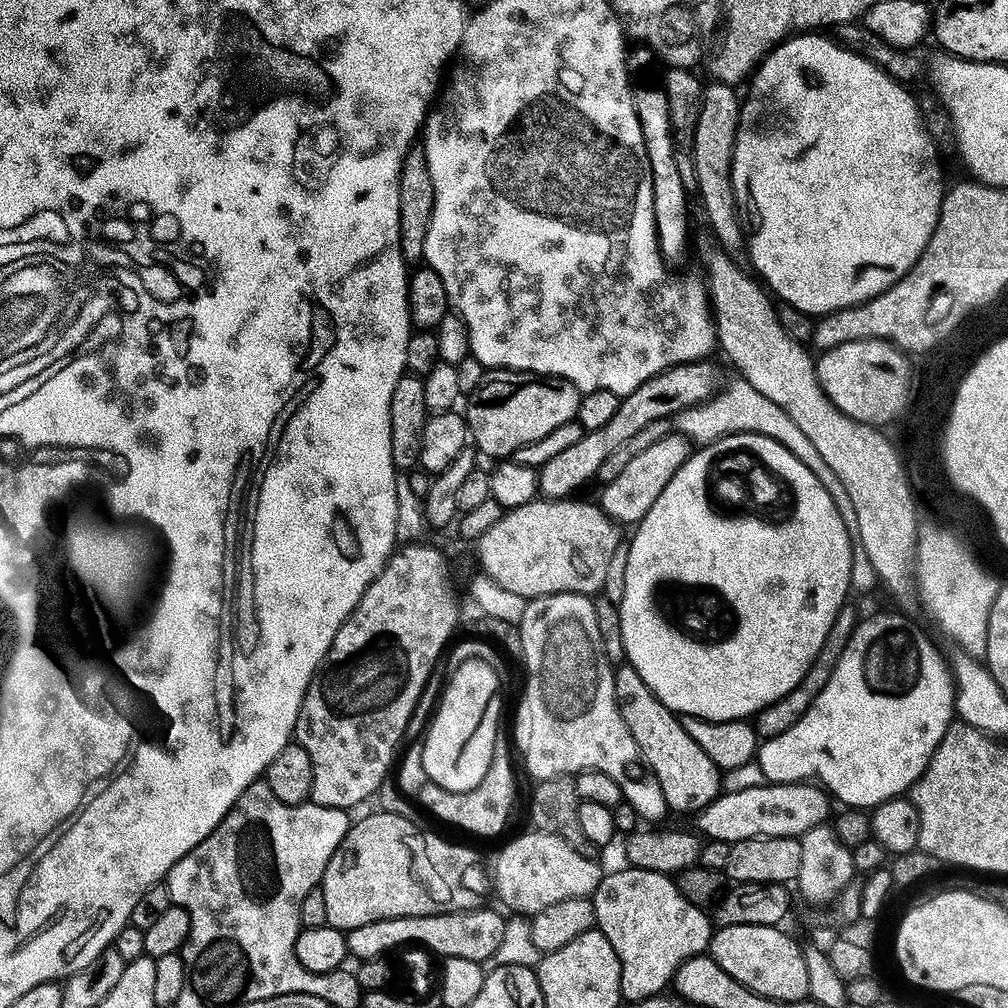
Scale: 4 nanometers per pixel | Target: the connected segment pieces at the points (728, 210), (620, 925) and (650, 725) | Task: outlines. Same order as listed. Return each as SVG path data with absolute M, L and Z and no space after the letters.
M712 82L705 87L704 101L698 114L698 126L694 136L694 150L692 151L692 161L696 167L696 192L700 200L704 203L704 208L708 211L708 224L712 227L714 235L720 239L719 247L727 254L731 260L740 262L746 256L746 236L740 233L740 220L738 215L738 205L736 196L732 192L732 155L736 145L736 127L740 125L741 97L736 97L737 89L730 84Z
M624 866L624 869L612 873L609 871L603 875L598 888L593 892L592 901L595 906L595 925L605 934L618 956L620 994L627 1003L659 995L665 989L663 987L671 983L682 962L692 956L703 955L711 947L714 924L709 913L687 902L667 873L631 866Z
M623 663L615 669L615 673L614 694L622 722L626 722L626 730L630 730L648 769L658 778L658 786L662 786L662 794L666 794L669 809L673 813L698 814L721 795L721 769L710 762L706 750L702 750L702 746L698 746L698 742L682 730L680 716L652 693L633 664Z

